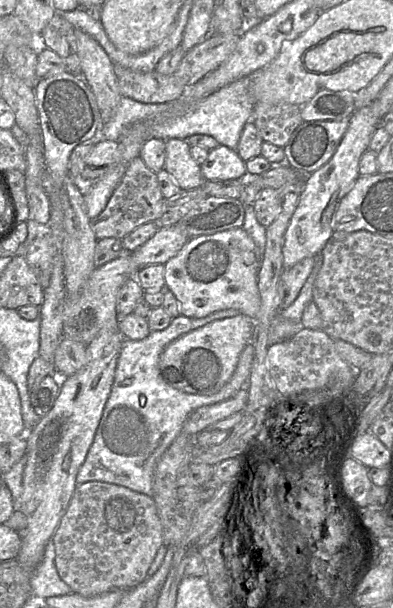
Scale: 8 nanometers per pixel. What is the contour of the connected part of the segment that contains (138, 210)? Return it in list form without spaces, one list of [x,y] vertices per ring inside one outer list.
[[[138,156],[130,162],[105,209],[98,216],[90,219],[90,226],[98,240],[103,238],[123,239],[137,227],[154,222],[164,213],[165,198],[160,191],[157,175]]]

